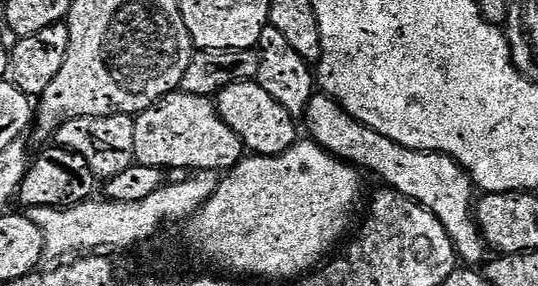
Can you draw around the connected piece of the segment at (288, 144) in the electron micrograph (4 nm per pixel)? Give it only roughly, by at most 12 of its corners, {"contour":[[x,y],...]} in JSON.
{"contour":[[257,80],[216,94],[251,154],[298,144],[295,114]]}

